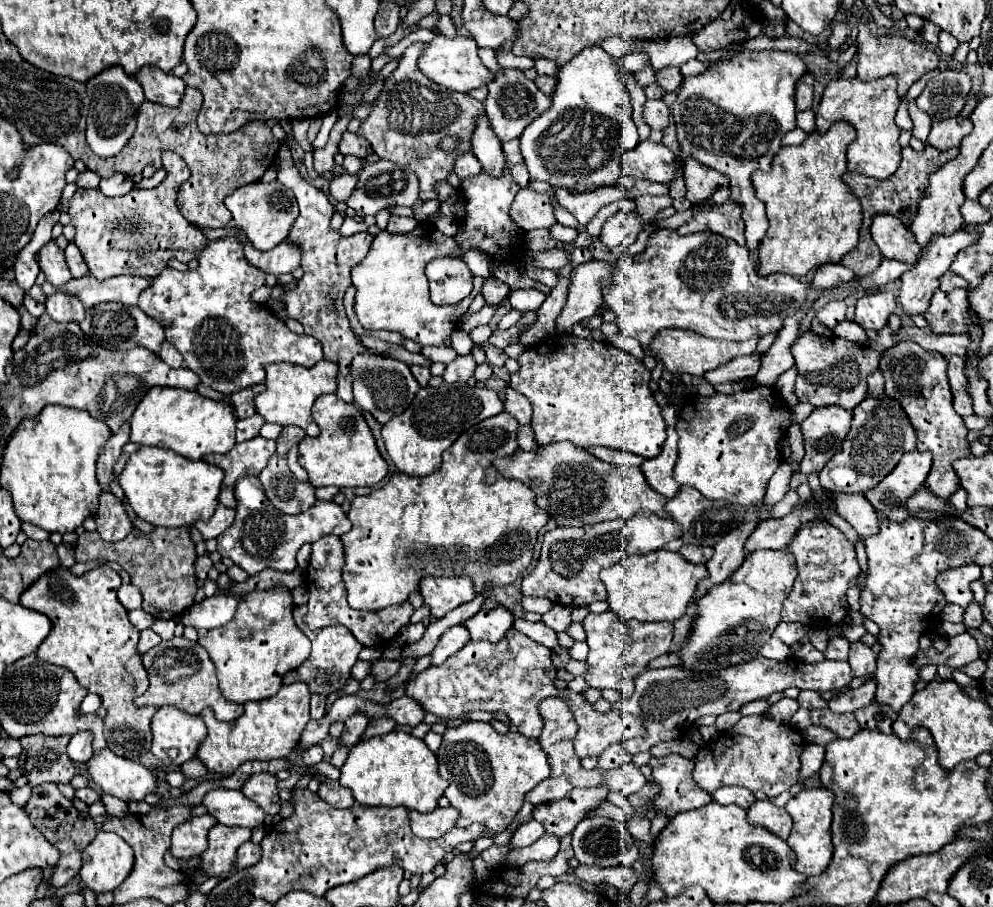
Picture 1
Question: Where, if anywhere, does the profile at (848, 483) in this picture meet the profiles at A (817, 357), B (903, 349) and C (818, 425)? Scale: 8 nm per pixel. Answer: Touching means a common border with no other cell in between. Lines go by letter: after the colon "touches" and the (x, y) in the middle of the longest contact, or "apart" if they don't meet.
A: touches (859, 403)
B: touches (907, 417)
C: touches (842, 445)

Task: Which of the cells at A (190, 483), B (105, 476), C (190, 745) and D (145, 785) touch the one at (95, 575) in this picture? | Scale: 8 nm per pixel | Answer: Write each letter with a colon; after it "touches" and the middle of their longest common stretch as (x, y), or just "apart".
A: apart
B: apart
C: touches (151, 730)
D: touches (121, 755)

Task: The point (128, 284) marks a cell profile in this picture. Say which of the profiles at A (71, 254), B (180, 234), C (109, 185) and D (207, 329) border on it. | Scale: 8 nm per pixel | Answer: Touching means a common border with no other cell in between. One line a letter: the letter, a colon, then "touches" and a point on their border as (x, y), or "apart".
A: touches (81, 276)
B: touches (119, 275)
C: apart
D: touches (143, 290)

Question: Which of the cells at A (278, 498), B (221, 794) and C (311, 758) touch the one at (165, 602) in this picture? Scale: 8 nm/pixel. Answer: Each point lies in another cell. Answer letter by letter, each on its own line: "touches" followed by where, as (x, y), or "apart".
A: apart
B: apart
C: apart

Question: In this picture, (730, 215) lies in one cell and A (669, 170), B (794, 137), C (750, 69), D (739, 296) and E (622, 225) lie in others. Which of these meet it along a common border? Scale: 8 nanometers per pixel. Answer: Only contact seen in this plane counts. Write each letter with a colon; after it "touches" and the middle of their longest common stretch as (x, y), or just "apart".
A: apart
B: apart
C: touches (741, 219)
D: touches (713, 233)
E: apart

